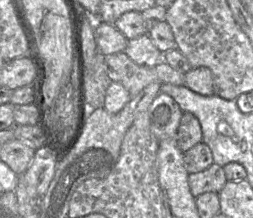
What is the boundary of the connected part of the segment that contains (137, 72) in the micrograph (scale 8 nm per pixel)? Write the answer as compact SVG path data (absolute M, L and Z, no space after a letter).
M123 52L105 55L107 73L111 81L121 83L131 98L138 95L147 85L153 82L184 85L185 73L172 68L161 60L154 67L142 67L133 62Z

